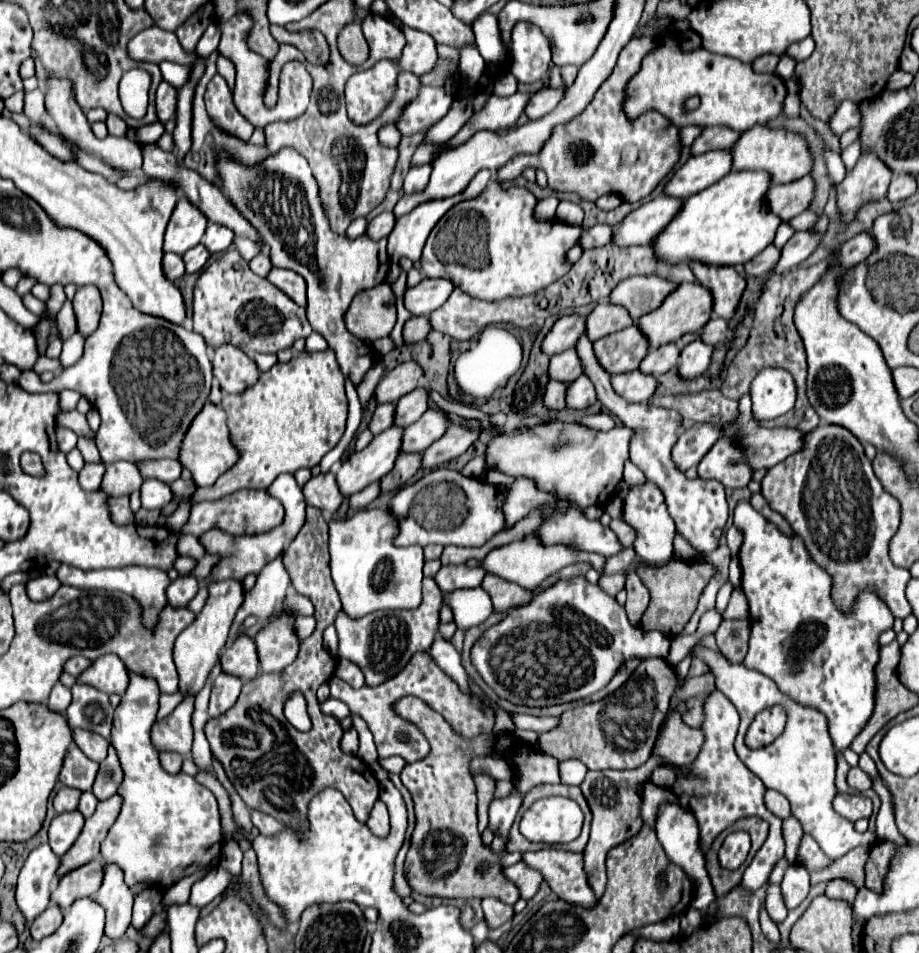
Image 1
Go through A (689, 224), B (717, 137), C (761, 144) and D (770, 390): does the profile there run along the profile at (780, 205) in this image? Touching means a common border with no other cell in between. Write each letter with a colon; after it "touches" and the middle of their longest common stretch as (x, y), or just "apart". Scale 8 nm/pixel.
A: touches (769, 207)
B: apart
C: touches (791, 181)
D: apart

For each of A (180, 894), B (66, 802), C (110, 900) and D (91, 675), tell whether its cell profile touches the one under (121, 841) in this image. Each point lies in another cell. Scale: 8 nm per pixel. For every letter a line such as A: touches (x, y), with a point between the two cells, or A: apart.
A: touches (185, 877)
B: apart
C: touches (123, 873)
D: touches (127, 681)

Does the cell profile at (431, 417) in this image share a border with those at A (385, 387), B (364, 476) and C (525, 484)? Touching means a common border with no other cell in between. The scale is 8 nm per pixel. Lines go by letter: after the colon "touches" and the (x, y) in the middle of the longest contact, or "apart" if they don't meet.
A: apart
B: touches (401, 440)
C: apart

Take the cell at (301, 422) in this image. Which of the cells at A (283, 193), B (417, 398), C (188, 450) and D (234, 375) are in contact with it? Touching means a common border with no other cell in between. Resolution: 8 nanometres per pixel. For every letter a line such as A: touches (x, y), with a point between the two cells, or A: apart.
A: touches (336, 362)
B: apart
C: touches (230, 443)
D: touches (245, 389)

